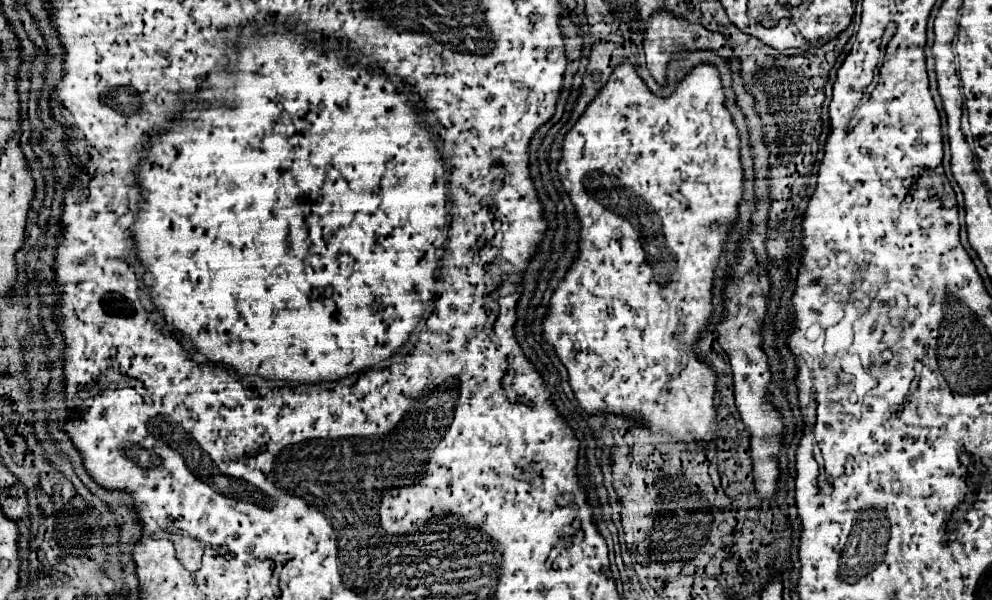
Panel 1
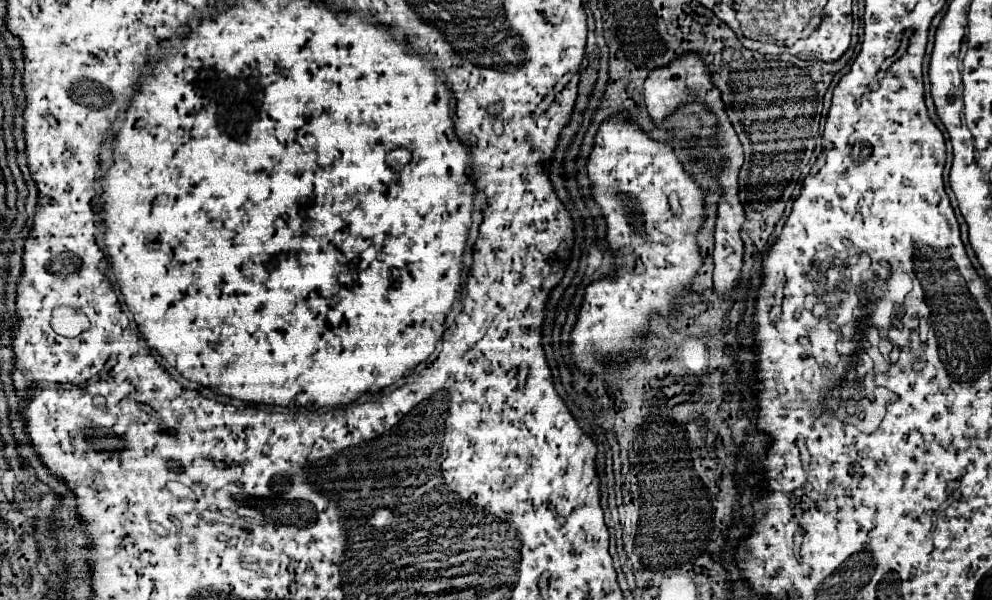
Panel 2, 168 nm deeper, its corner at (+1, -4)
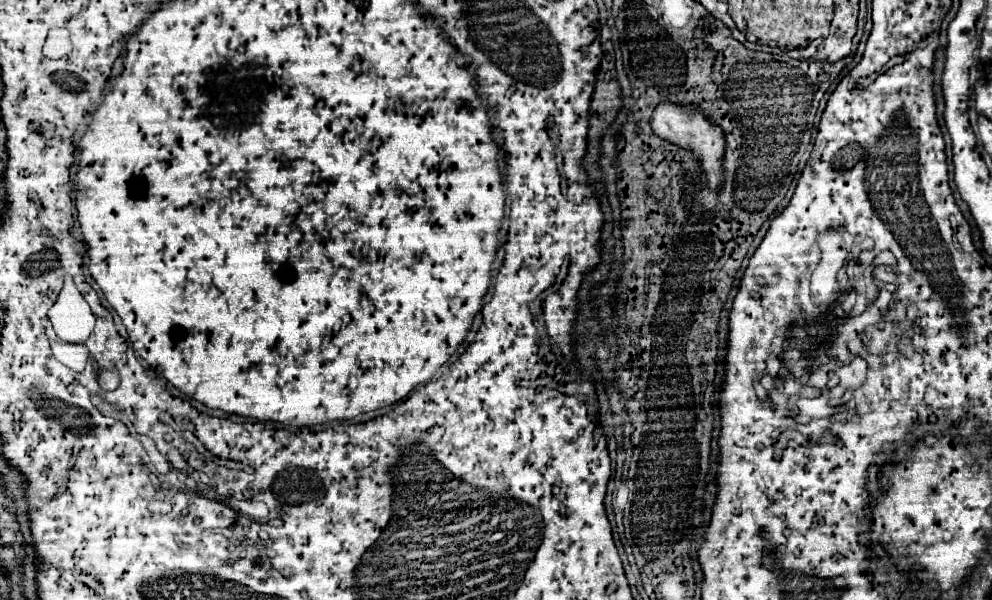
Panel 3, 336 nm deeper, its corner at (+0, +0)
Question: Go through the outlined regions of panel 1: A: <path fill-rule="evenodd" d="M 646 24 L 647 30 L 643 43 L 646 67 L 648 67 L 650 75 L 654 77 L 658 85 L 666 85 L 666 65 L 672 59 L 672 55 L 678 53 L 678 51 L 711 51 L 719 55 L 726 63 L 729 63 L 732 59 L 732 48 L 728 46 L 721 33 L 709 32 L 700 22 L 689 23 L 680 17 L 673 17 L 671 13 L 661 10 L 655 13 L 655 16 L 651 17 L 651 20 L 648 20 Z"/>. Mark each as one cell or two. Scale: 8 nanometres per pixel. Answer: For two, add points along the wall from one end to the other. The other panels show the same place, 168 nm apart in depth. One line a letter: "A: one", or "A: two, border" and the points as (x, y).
A: one

